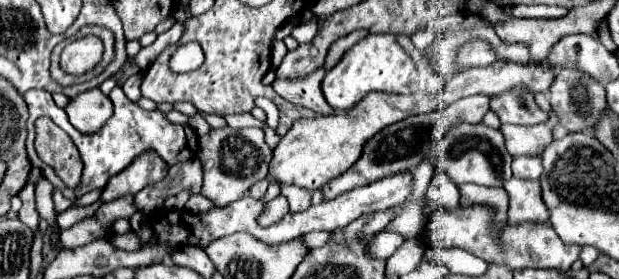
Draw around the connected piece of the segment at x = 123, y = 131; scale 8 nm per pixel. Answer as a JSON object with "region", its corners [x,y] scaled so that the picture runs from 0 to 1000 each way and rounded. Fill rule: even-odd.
{"region":[[[186,308],[186,315],[179,323],[176,351],[179,351],[179,366],[183,366],[183,380],[186,380],[186,409],[176,423],[176,437],[173,437],[157,480],[131,480],[128,466],[121,466],[121,459],[115,452],[115,437],[108,430],[105,394],[99,394],[99,387],[86,366],[86,351],[82,351],[79,330],[69,330],[69,323],[47,323],[47,330],[40,330],[40,366],[44,366],[44,380],[47,380],[44,509],[40,509],[47,573],[50,573],[50,588],[53,588],[57,602],[63,602],[63,609],[69,616],[69,631],[73,631],[86,667],[99,674],[102,703],[111,710],[111,717],[121,717],[121,710],[147,688],[147,681],[166,674],[179,631],[186,631],[186,624],[192,624],[195,609],[202,609],[202,602],[215,581],[215,566],[228,559],[228,552],[237,545],[237,538],[254,545],[273,595],[283,595],[283,588],[289,588],[289,581],[312,573],[312,559],[315,559],[315,545],[318,545],[318,495],[302,495],[299,452],[292,452],[292,444],[276,444],[273,430],[263,423],[263,409],[260,409],[257,394],[244,394],[244,401],[228,394],[218,366],[212,366],[212,358],[199,337],[199,323],[195,323],[192,308]],[[63,416],[79,416],[95,459],[102,459],[102,466],[115,487],[115,502],[118,502],[121,523],[128,530],[137,602],[134,602],[134,645],[131,645],[131,659],[128,659],[124,674],[108,674],[108,667],[102,659],[102,645],[89,624],[89,609],[86,609],[82,595],[76,595],[76,588],[60,559],[60,545],[57,545],[57,530],[53,530],[53,502],[57,502],[57,495],[50,495],[50,480],[53,480],[53,473],[50,473],[50,452],[57,444],[57,430],[60,430]]]}

